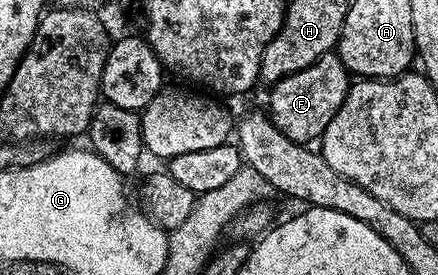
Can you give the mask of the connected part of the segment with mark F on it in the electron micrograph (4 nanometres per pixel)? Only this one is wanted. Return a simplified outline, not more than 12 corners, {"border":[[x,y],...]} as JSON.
{"border":[[320,56],[272,88],[266,112],[294,143],[319,141],[350,73]]}

